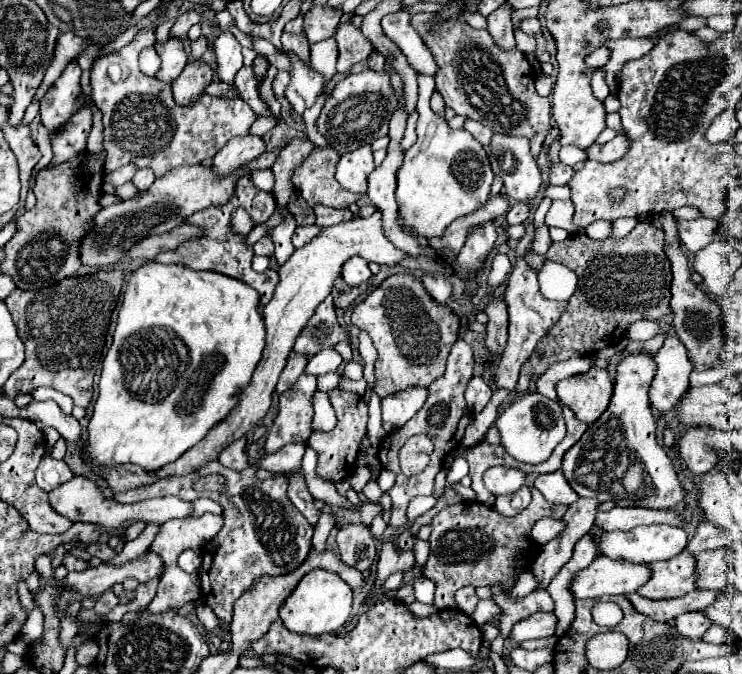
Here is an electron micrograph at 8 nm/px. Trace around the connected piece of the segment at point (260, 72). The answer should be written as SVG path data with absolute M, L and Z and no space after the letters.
M256 58L254 64L252 64L252 70L254 70L254 76L258 82L262 82L266 76L268 76L268 68L270 64L264 60L264 58Z

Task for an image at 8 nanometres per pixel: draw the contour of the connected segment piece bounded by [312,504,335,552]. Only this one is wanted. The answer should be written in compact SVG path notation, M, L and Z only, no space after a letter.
M326 504L321 509L321 515L314 528L314 534L312 537L312 546L316 551L320 552L326 549L327 538L334 526L332 508Z

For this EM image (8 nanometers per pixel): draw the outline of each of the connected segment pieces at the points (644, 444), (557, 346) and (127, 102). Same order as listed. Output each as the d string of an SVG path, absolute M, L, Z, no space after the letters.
M636 352L628 354L616 366L614 378L614 394L606 408L606 412L588 426L582 438L572 446L562 460L562 472L568 484L582 496L582 498L596 498L600 502L612 500L616 506L644 506L644 508L674 508L678 502L684 500L684 488L674 472L672 460L664 452L664 448L656 442L656 424L652 418L652 410L648 404L648 386L656 376L656 354L650 352Z
M638 222L636 228L624 236L624 238L608 238L608 240L590 240L586 234L582 236L570 236L564 242L550 244L546 258L560 262L568 266L572 272L578 276L578 286L576 291L568 300L568 308L562 312L560 320L542 336L538 342L536 350L532 352L532 358L522 366L520 378L516 384L516 392L528 392L530 388L530 378L536 374L544 374L552 362L568 360L572 356L586 356L592 354L600 348L614 346L620 342L620 336L628 330L628 326L636 320L658 320L666 314L670 314L670 282L672 282L672 272L670 272L670 260L662 250L664 242L664 232L658 230L650 222Z
M160 20L140 30L122 50L96 58L90 68L92 100L104 114L106 172L128 162L150 162L156 178L162 178L174 168L194 166L214 158L230 138L248 134L248 128L258 118L240 98L204 94L196 102L180 106L174 100L168 82L144 76L138 68L138 54L142 48L154 44L154 30L158 24Z

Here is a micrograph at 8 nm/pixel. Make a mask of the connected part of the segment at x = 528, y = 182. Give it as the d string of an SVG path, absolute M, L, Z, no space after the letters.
M494 134L490 162L494 174L502 178L510 200L532 202L536 198L542 178L526 138Z

